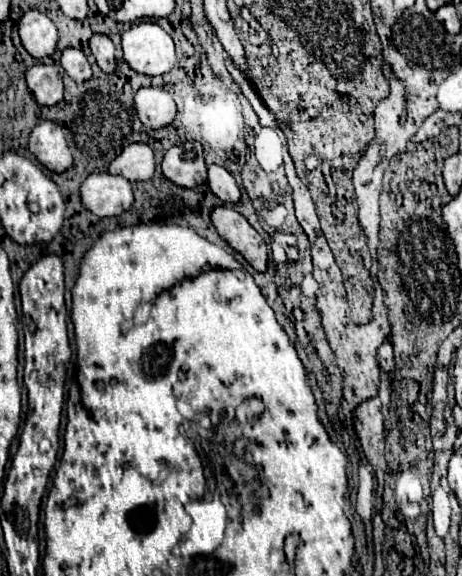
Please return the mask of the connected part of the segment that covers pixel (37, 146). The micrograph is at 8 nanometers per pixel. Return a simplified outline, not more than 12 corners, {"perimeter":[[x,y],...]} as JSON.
{"perimeter":[[39,121],[29,151],[49,171],[73,165],[63,129]]}

